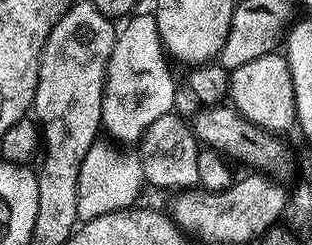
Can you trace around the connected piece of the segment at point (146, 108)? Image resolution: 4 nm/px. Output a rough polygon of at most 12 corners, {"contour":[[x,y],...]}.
{"contour":[[157,25],[114,36],[102,125],[137,144],[175,110]]}

